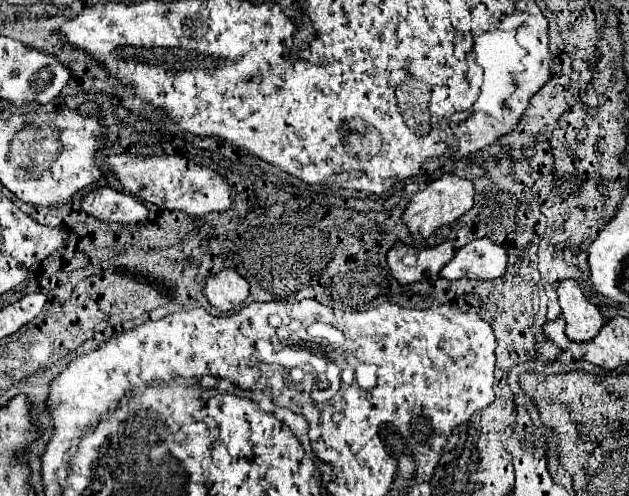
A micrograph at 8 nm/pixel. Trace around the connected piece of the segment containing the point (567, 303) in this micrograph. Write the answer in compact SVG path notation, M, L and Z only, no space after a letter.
M576 280L560 282L558 298L562 306L562 316L566 320L566 336L574 342L592 340L604 324L604 318L598 306L592 304L582 294L580 284Z

